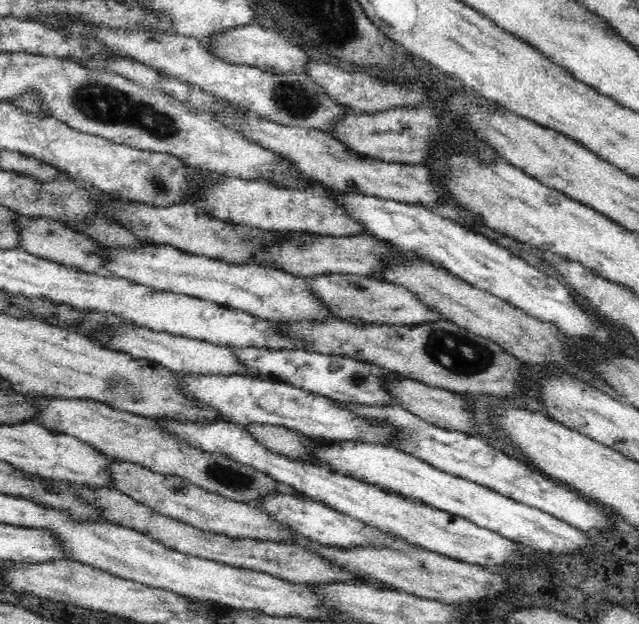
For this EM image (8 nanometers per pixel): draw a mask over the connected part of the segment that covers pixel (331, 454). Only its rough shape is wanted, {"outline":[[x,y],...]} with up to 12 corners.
{"outline":[[313,439],[334,473],[551,552],[584,531],[391,445]]}

